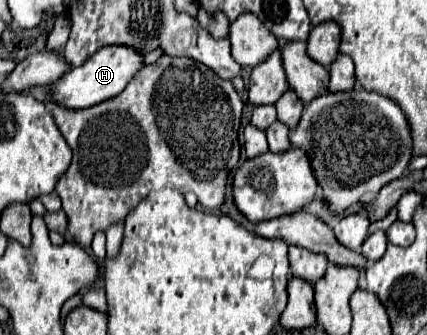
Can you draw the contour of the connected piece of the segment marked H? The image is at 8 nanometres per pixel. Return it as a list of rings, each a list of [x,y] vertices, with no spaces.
[[[107,45],[101,51],[97,51],[91,59],[87,59],[83,65],[73,67],[67,75],[63,75],[55,83],[53,99],[59,101],[59,105],[65,105],[69,109],[83,109],[83,107],[97,105],[99,101],[117,97],[143,65],[145,65],[145,55],[135,47]]]

